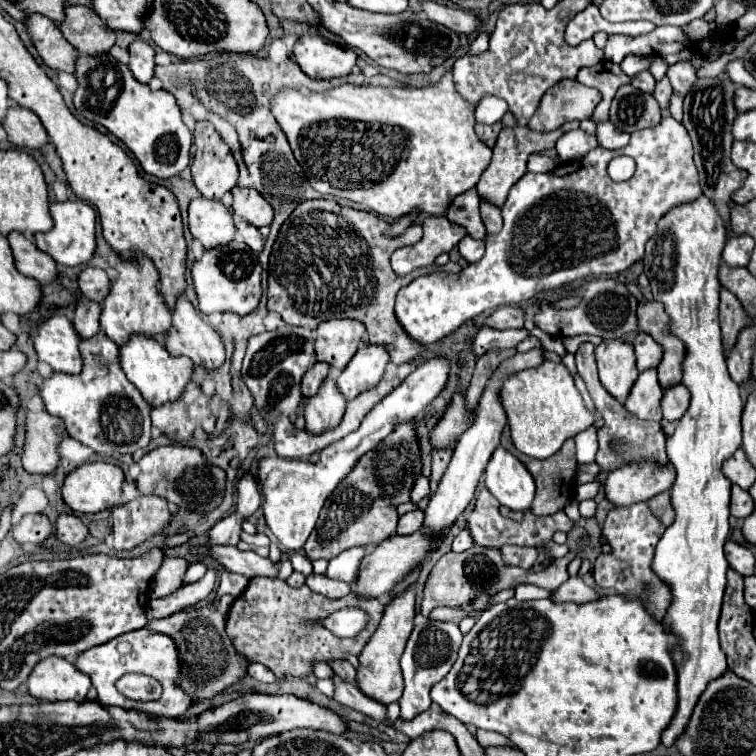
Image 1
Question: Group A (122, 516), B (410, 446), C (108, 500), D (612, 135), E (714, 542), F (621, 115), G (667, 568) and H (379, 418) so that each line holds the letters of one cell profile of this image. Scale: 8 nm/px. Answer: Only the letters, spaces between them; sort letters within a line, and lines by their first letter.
A
B
C
D
E G
F
H

